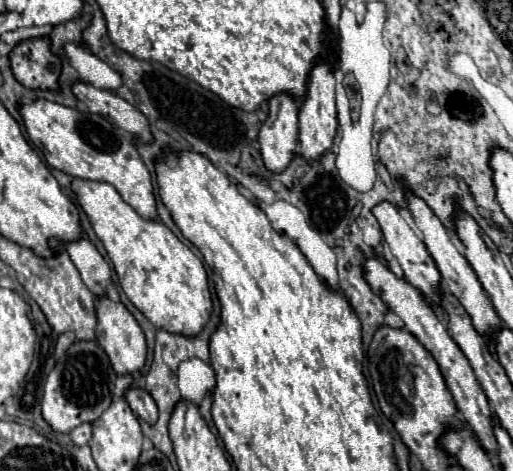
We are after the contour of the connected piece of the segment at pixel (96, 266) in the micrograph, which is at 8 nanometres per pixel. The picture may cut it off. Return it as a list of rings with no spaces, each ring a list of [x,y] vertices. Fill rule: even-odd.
[[[81,236],[79,240],[71,240],[67,242],[65,250],[79,270],[85,286],[97,296],[107,294],[107,288],[111,286],[111,268],[97,252],[97,248],[89,242],[89,238]]]

